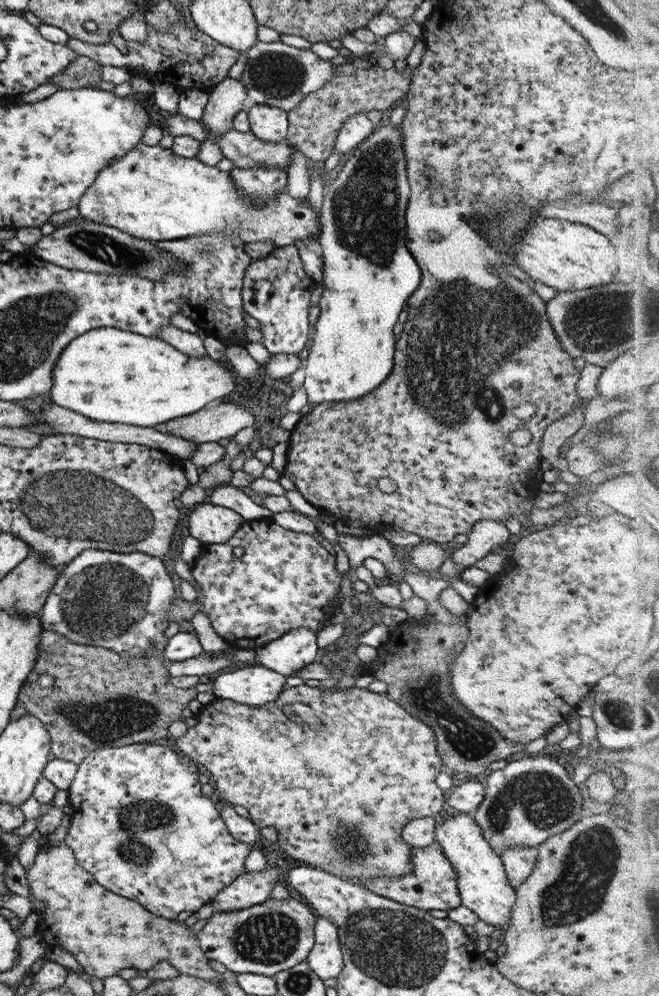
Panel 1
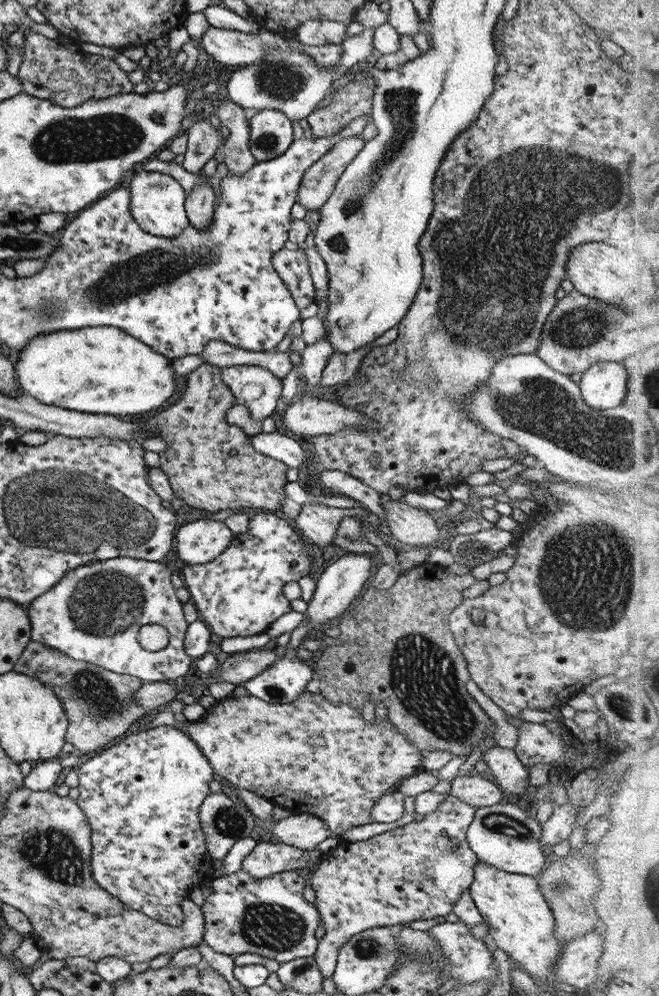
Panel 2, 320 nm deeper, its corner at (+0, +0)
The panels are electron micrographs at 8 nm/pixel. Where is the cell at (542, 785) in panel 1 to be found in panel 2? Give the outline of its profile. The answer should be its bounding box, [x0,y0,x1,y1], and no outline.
[481,748,529,796]

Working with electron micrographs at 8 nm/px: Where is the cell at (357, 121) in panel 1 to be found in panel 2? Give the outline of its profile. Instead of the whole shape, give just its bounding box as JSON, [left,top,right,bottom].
[296,135,363,218]

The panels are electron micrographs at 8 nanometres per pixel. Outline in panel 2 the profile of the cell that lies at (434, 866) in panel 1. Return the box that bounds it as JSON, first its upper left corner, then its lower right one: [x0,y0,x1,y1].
[311,795,476,978]

